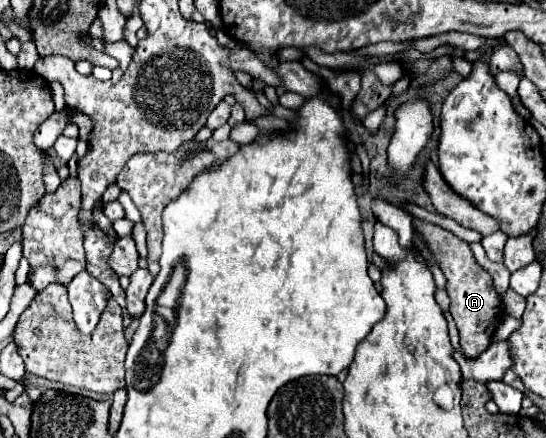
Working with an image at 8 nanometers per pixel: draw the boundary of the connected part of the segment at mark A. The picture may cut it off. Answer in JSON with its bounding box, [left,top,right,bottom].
[412,219,502,359]

